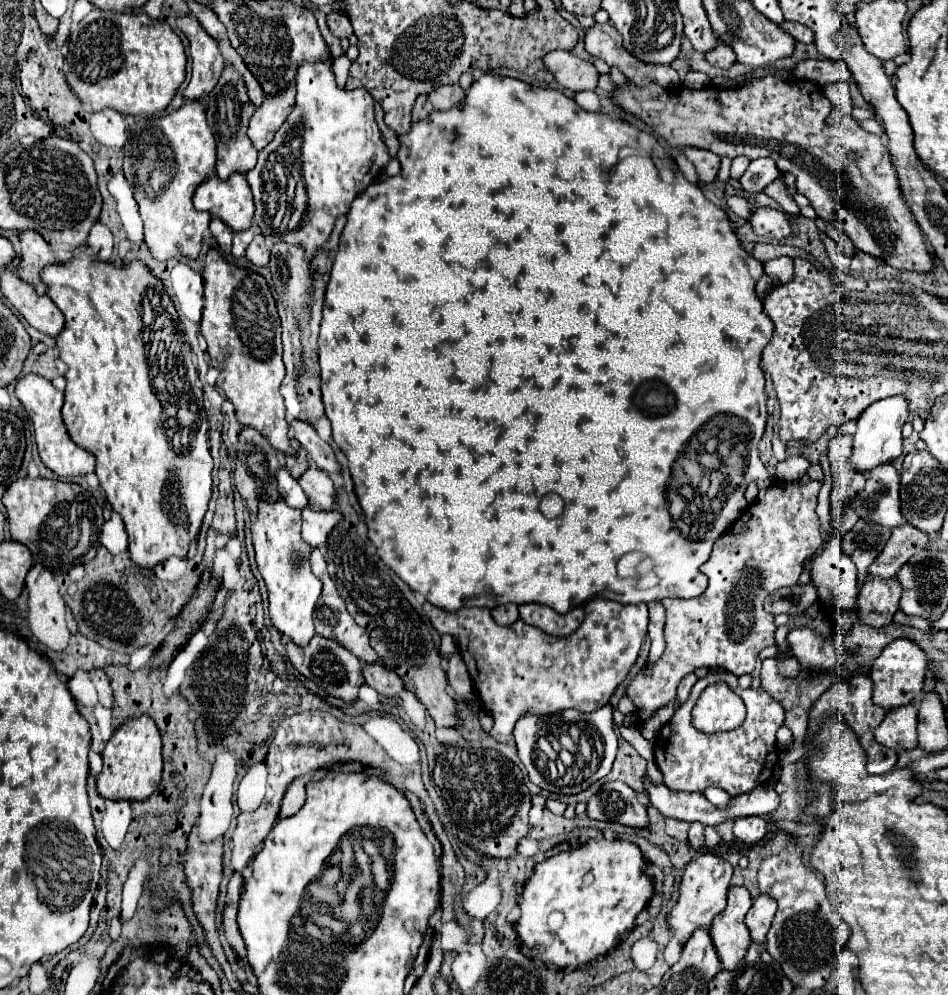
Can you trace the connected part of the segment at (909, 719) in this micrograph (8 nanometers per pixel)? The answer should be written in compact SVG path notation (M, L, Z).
M904 705L900 709L892 709L886 713L884 721L878 725L874 737L880 745L896 749L896 751L910 751L918 747L918 711L914 705Z

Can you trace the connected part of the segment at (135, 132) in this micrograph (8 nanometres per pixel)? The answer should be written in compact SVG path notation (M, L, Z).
M184 101L174 113L140 117L130 129L122 153L124 175L138 203L144 221L144 241L154 259L196 259L202 247L202 233L210 223L210 213L196 211L192 195L214 173L216 165L216 141L206 123L204 103Z

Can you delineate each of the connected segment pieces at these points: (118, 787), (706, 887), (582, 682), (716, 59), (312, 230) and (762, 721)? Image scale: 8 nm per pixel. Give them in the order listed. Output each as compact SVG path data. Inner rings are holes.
M148 715L124 721L106 743L102 759L104 759L104 769L96 783L98 783L98 793L104 799L114 799L114 801L148 799L156 791L162 777L162 739L156 723L148 719Z
M704 853L698 859L690 861L686 865L686 871L682 875L680 881L680 895L678 901L674 905L674 909L668 913L666 923L668 929L672 933L672 937L684 945L692 933L696 929L710 929L712 919L724 911L726 907L726 895L728 895L728 887L730 887L730 879L732 879L732 867L728 861L724 861L722 857L714 855L714 853Z
M592 599L584 609L586 617L582 625L572 635L560 639L542 633L522 619L508 627L496 625L488 609L472 607L448 613L432 603L424 603L424 611L436 631L450 633L456 639L482 705L494 717L490 735L502 743L512 741L514 723L526 711L550 715L572 707L592 713L604 707L630 673L646 637L646 603L624 605L608 599Z
M718 45L716 49L712 49L710 53L706 53L706 59L710 65L720 67L720 69L730 69L736 63L736 53L728 47L728 45Z
M302 63L296 75L296 105L284 121L276 137L258 153L258 163L246 173L248 185L254 193L256 223L268 229L274 219L274 205L280 199L280 173L300 173L308 191L308 215L304 227L290 231L282 239L290 245L300 245L308 259L330 239L338 215L348 213L350 203L388 165L390 155L382 141L380 129L374 121L374 99L364 91L338 89L332 73L332 63Z
M710 671L706 677L698 679L696 685L690 691L690 697L686 703L682 703L672 719L660 729L656 737L656 749L654 749L654 759L658 767L664 773L664 783L666 787L674 791L696 791L702 793L706 785L716 785L724 789L728 795L736 797L740 793L748 793L760 783L768 781L774 773L776 761L778 761L778 745L776 745L776 731L778 727L784 725L784 709L778 701L768 695L764 689L742 689L738 685L736 675L728 671ZM724 681L732 691L736 691L744 705L746 705L746 719L744 723L734 729L734 731L724 731L724 733L704 733L698 731L690 723L690 711L694 703L698 701L700 693L704 687Z

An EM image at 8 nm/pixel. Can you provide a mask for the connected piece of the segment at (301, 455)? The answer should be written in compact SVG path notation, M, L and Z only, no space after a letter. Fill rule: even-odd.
M300 449L296 457L286 457L286 467L290 471L292 477L302 477L302 473L308 469L308 459L306 459L306 451Z

